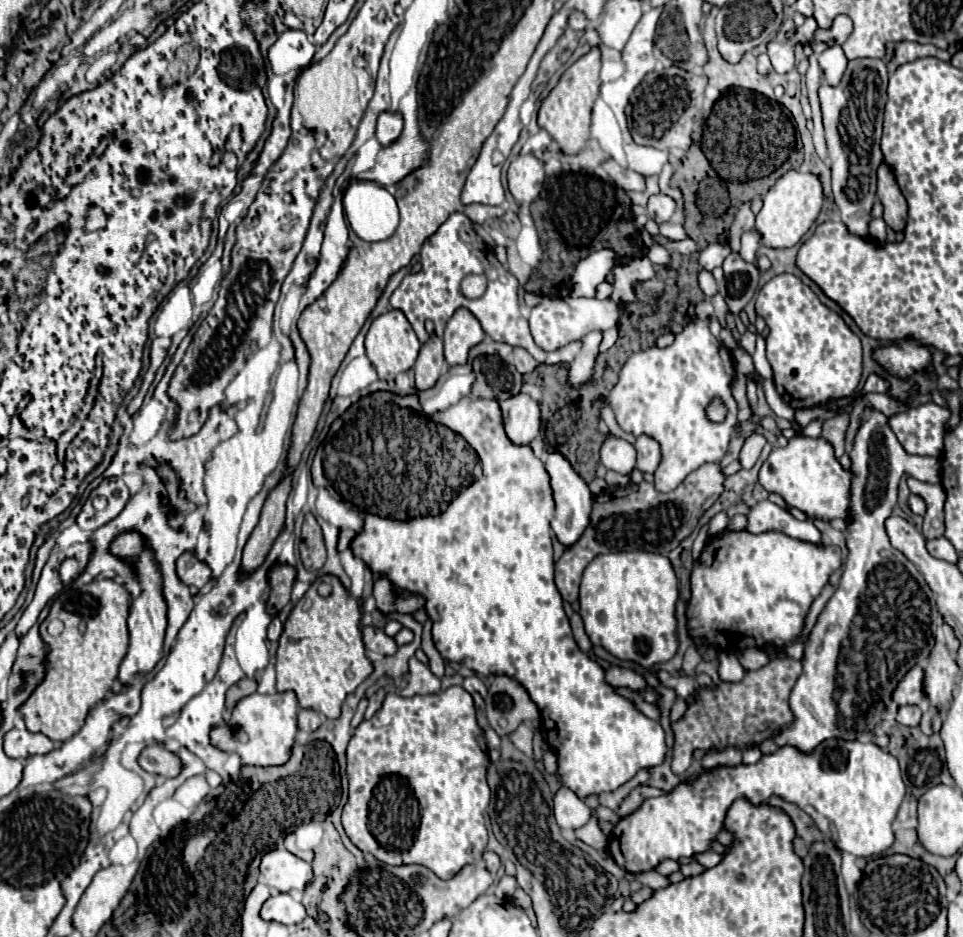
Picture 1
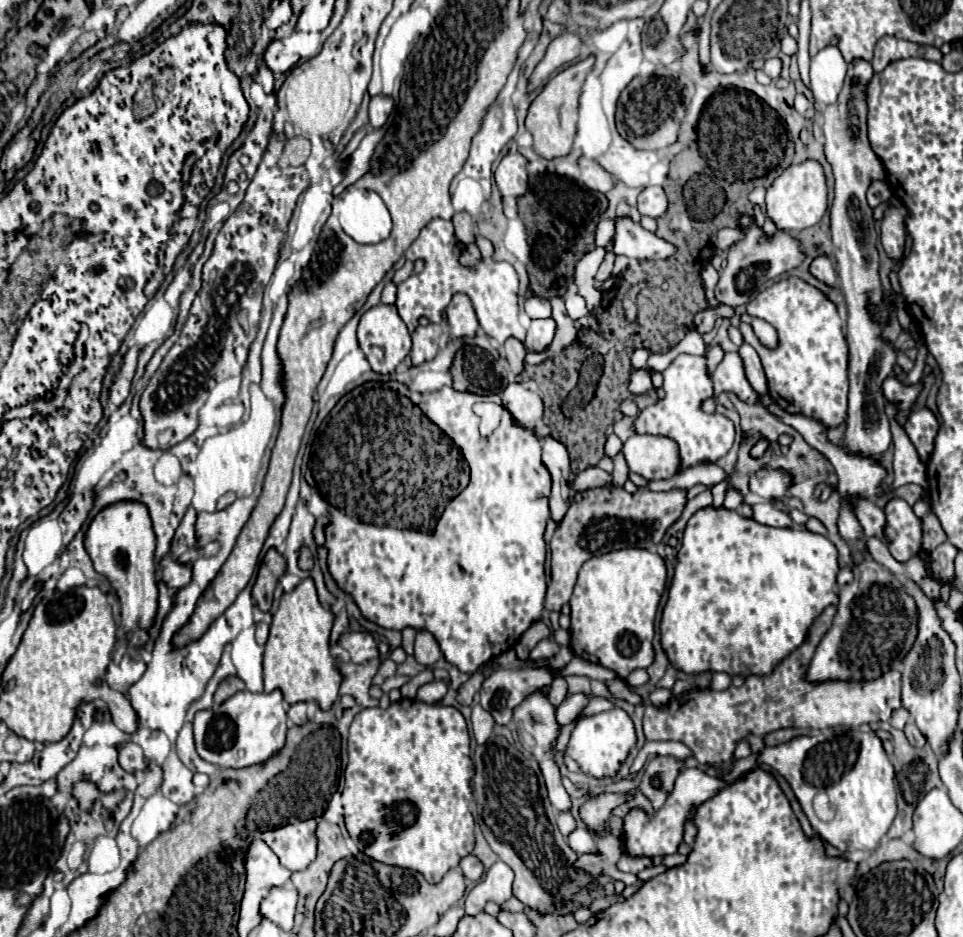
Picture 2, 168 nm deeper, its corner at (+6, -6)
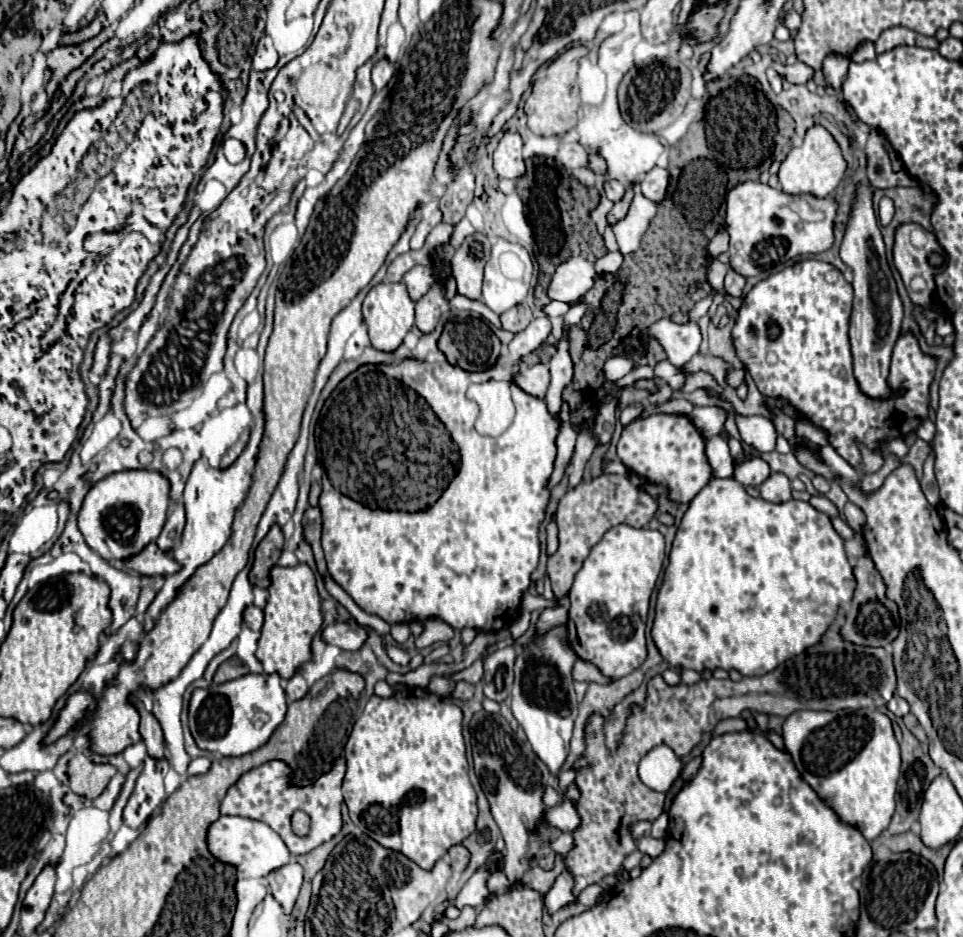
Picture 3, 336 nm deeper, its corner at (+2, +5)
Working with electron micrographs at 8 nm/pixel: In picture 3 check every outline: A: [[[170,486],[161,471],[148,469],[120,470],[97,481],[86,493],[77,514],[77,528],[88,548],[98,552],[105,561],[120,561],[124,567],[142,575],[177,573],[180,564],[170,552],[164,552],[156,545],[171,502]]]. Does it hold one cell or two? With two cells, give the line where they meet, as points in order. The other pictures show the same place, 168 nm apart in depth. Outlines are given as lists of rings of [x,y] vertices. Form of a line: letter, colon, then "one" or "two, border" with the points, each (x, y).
A: two, border (155, 542), (148, 542), (137, 552), (124, 557), (120, 561)

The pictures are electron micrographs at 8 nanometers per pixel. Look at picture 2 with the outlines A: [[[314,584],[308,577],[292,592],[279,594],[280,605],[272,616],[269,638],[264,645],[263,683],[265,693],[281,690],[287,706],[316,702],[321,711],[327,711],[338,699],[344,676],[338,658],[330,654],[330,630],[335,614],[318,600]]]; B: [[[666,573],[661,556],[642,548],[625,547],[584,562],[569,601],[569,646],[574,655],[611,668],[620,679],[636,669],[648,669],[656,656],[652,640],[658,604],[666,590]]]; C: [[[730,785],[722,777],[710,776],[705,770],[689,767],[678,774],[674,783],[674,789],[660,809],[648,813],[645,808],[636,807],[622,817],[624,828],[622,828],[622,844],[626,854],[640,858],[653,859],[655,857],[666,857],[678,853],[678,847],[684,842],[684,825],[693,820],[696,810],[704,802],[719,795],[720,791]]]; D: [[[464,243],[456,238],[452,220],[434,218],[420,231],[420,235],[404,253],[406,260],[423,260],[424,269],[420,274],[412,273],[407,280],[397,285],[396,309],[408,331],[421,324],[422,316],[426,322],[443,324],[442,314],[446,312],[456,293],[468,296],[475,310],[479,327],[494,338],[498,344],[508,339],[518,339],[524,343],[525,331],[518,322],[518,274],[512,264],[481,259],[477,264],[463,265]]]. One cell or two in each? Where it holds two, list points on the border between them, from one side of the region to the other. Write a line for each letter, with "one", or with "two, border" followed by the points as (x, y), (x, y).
A: one
B: one
C: one
D: one

